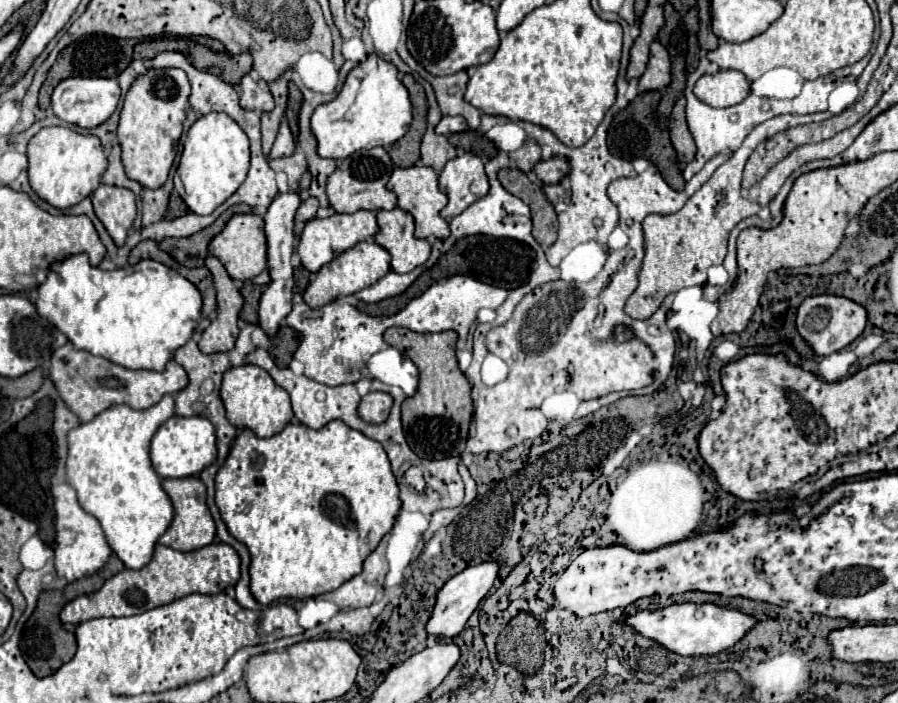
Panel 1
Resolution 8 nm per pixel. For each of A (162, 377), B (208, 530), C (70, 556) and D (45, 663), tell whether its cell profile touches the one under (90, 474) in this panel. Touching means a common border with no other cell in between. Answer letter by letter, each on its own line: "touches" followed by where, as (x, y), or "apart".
A: touches (129, 407)
B: touches (172, 510)
C: touches (91, 515)
D: touches (119, 558)

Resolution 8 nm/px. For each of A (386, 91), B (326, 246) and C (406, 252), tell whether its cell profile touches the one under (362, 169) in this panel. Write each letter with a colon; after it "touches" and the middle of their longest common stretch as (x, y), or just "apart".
A: touches (359, 150)
B: touches (355, 211)
C: touches (385, 209)

